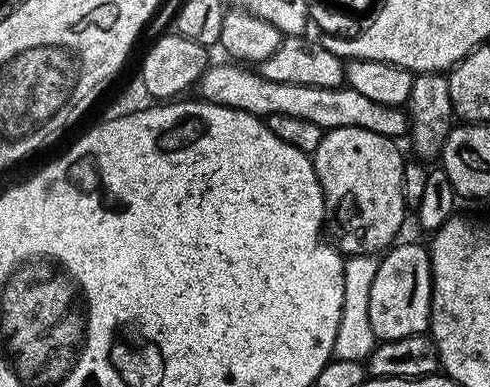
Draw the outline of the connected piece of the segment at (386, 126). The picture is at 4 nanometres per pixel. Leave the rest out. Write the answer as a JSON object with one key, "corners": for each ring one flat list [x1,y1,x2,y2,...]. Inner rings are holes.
{"corners":[[231,60,217,61,207,67,197,83,198,97,205,102,221,104,229,108,244,110,250,114,266,116,268,114,284,114,295,116,317,124,326,132,337,128,365,128,369,132,377,132,386,138,402,139,409,130,409,114,398,106,377,104,377,100,369,100,369,96,361,96,361,92,347,85,313,88,305,84,285,84,265,80,262,74,243,64]]}

